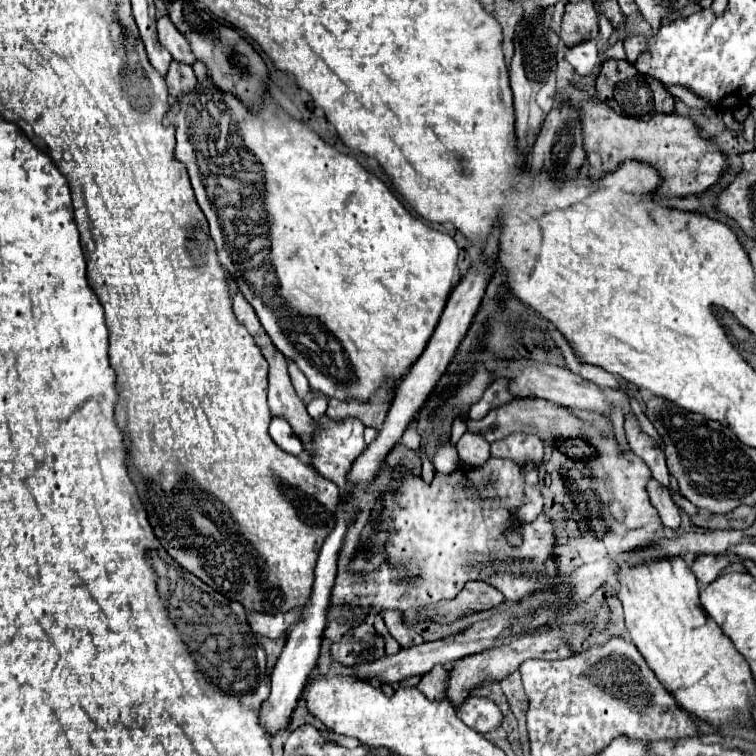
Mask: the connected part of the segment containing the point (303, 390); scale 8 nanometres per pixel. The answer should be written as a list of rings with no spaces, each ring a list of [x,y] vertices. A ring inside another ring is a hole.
[[[287,359],[287,369],[289,369],[289,377],[291,377],[291,383],[293,383],[293,387],[295,387],[295,391],[297,391],[297,395],[303,399],[305,395],[307,395],[307,391],[309,391],[309,383],[307,383],[307,379],[305,379],[305,375],[299,371],[299,367],[295,365],[295,361],[291,361],[291,359]]]

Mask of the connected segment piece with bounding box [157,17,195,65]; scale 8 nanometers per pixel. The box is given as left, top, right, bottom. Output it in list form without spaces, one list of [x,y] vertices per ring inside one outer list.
[[[169,17],[157,19],[157,29],[159,29],[159,43],[173,55],[173,59],[181,63],[195,63],[195,55],[187,43],[187,39],[177,31],[177,27],[171,23]]]

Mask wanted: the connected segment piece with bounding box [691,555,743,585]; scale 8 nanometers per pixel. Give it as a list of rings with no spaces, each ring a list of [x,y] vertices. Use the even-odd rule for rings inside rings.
[[[701,555],[693,561],[691,569],[695,573],[695,577],[701,583],[711,583],[719,577],[721,569],[725,569],[729,563],[741,563],[743,559],[739,559],[737,555]]]

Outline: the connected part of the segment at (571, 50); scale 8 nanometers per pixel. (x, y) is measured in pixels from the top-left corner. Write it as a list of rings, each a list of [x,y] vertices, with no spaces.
[[[583,41],[583,43],[577,43],[573,47],[567,47],[565,61],[569,61],[579,75],[589,75],[593,71],[593,67],[599,63],[597,53],[599,51],[597,51],[595,41],[587,41],[587,43]]]

